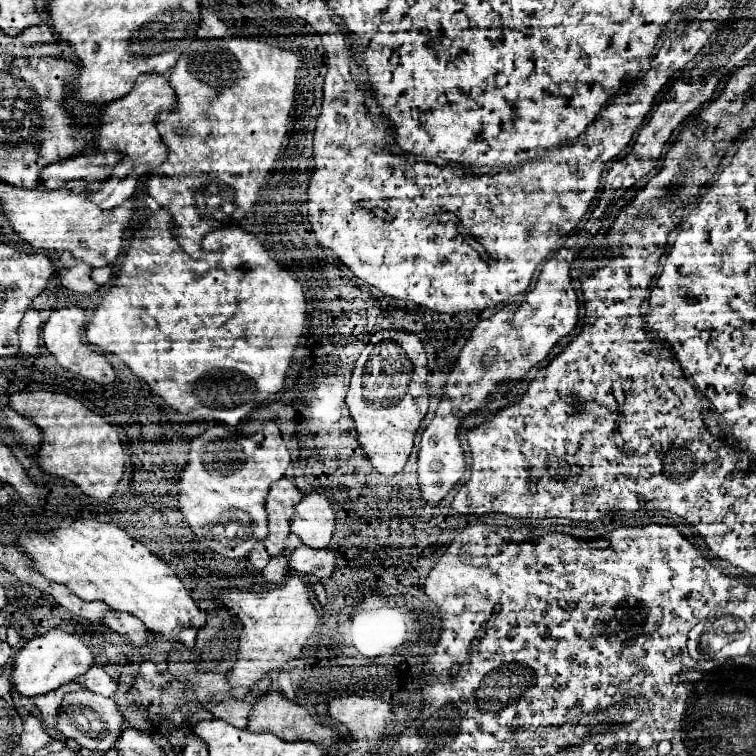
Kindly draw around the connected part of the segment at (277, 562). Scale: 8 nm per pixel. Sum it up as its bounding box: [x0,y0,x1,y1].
[261,555,290,584]

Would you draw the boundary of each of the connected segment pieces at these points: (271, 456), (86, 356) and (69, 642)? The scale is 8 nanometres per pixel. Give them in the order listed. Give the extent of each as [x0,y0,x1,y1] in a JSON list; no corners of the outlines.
[[179,421,291,557],[43,307,115,383],[11,629,93,697]]

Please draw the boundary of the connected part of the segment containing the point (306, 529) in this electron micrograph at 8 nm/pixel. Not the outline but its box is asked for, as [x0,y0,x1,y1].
[291,493,335,549]

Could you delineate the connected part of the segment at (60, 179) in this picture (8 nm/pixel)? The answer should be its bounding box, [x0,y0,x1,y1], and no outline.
[39,151,121,191]

